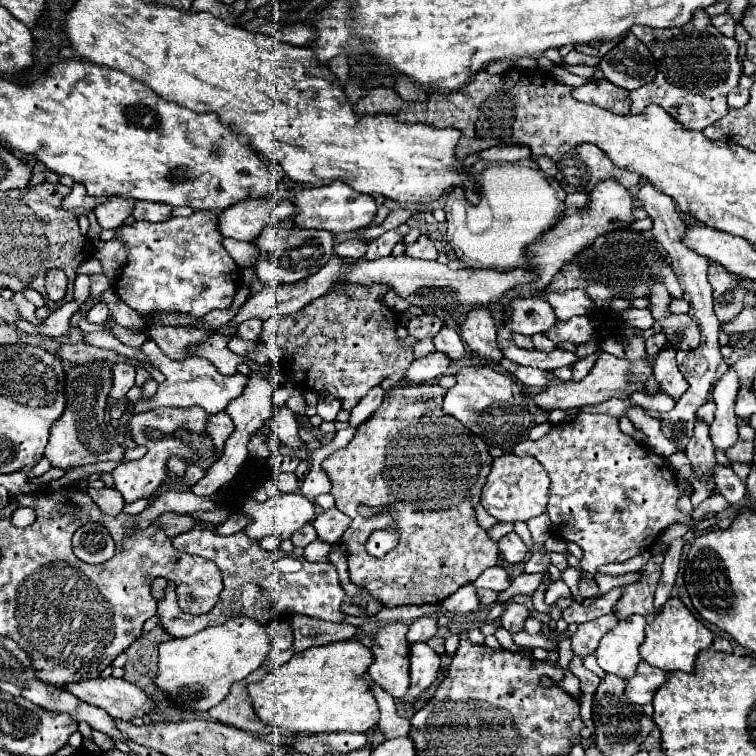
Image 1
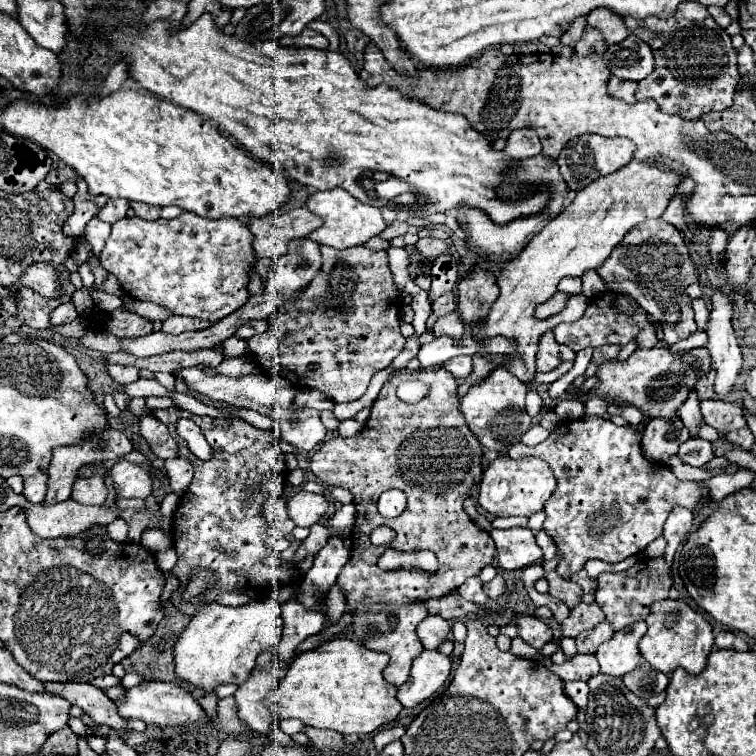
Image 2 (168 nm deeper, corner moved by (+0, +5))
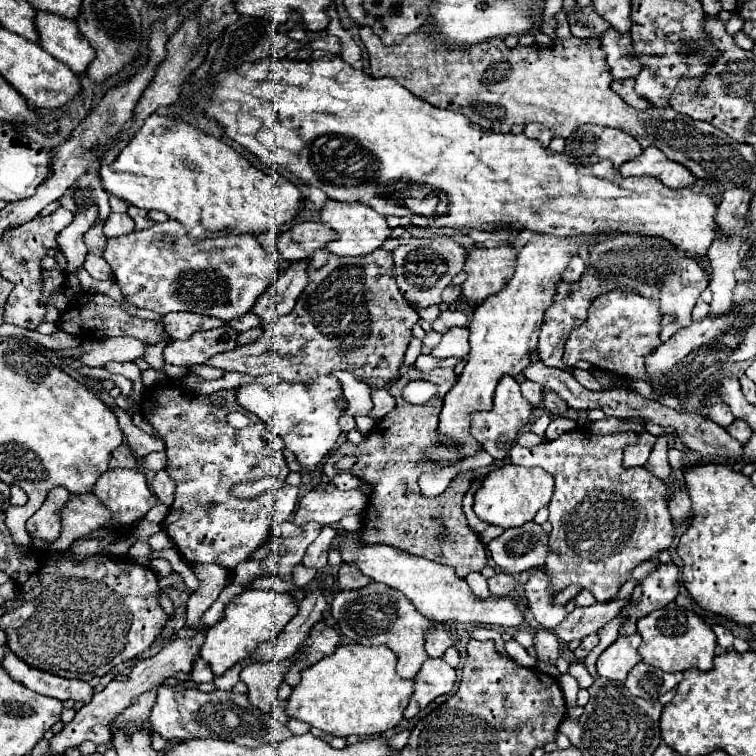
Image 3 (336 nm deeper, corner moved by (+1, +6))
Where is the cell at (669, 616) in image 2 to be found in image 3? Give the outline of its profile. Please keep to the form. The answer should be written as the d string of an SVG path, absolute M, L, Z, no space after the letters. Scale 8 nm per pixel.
M675 602L651 612L645 618L639 618L637 632L643 638L643 644L639 646L641 660L653 668L659 668L663 672L683 672L687 668L699 668L707 672L713 668L717 646L715 632L695 612L685 610Z

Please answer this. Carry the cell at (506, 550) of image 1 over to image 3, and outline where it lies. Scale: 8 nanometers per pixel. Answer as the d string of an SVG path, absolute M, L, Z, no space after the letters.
M535 522L505 530L489 546L491 558L507 574L521 574L523 570L543 566L549 554L549 534Z

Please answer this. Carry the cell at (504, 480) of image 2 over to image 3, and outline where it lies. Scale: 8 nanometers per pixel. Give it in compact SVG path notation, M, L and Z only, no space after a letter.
M507 464L491 470L475 492L475 514L493 526L501 528L517 528L525 522L531 522L539 508L547 506L553 496L553 478L543 468L521 468L515 464Z

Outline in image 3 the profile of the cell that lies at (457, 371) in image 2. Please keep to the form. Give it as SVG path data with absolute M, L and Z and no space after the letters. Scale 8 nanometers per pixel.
M419 356L417 360L415 360L415 368L417 370L433 370L433 368L453 368L453 366L457 366L457 362L459 362L459 358L435 358L435 356Z

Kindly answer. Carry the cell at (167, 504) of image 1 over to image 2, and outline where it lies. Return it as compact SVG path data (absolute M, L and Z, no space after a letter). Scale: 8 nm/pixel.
M116 519L108 525L108 535L114 539L114 541L126 541L128 537L128 523L124 519Z

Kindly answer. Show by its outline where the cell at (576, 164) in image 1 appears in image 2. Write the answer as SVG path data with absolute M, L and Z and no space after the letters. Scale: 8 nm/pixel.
M582 135L582 137L576 137L572 139L572 143L568 143L560 157L556 159L558 161L558 167L560 167L560 175L564 177L566 185L572 189L572 191L580 191L584 189L588 183L592 183L594 179L602 177L602 175L610 175L614 173L616 169L628 165L632 161L632 153L634 153L634 143L626 137L602 137L602 135Z

